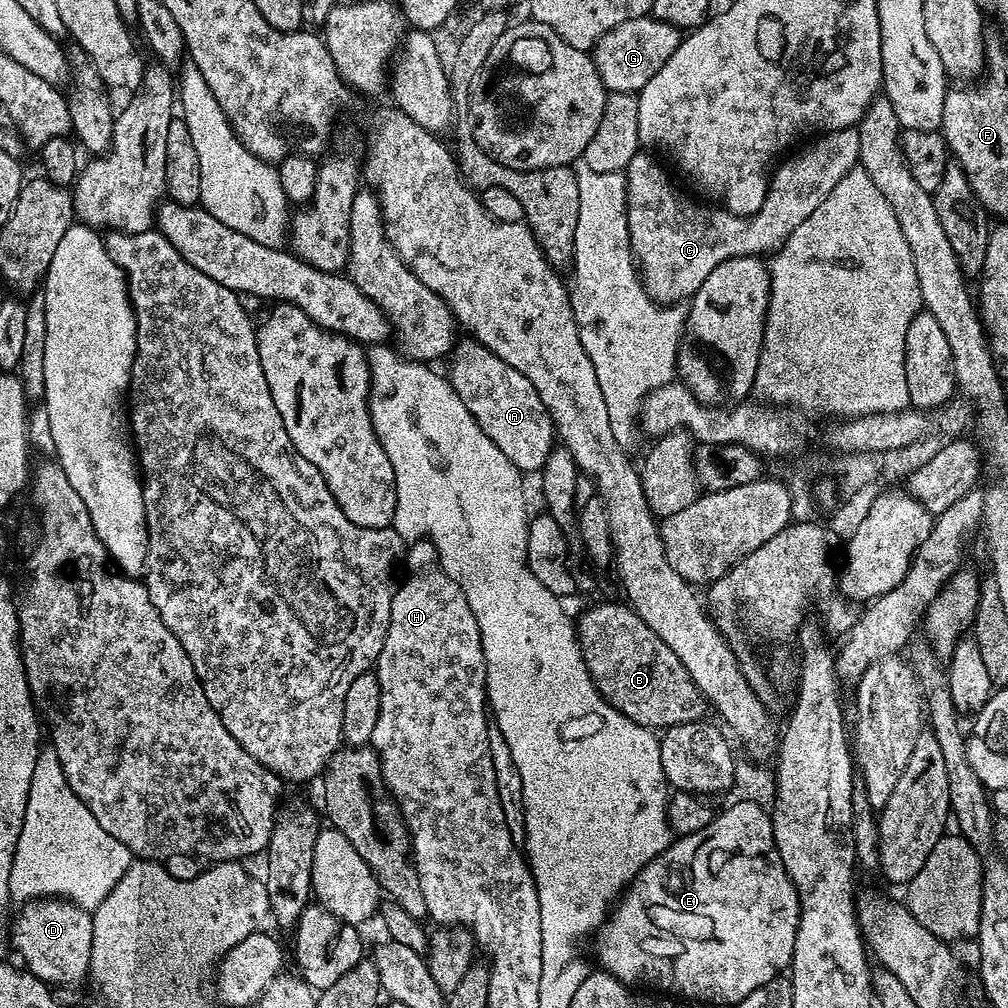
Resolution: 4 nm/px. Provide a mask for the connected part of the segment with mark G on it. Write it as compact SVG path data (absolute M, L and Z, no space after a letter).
M649 14L630 18L614 26L614 30L602 34L596 47L591 49L590 55L608 92L639 94L646 86L646 82L650 82L650 78L654 78L654 74L658 74L658 70L666 66L670 54L678 50L681 39L681 29Z

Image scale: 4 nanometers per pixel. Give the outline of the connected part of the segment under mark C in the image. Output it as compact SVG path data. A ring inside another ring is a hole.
M859 127L826 132L812 142L812 148L798 153L797 156L789 155L773 171L762 206L749 216L739 216L726 208L713 206L711 203L699 204L698 201L691 200L686 193L679 192L672 185L667 170L655 160L657 159L655 155L647 151L641 150L634 158L630 158L626 169L630 246L640 280L644 283L649 298L665 306L676 306L681 302L691 301L693 294L702 286L702 282L706 282L706 278L718 266L722 266L722 262L739 256L763 257L782 247L786 238L790 238L790 234L794 234L794 230L798 230L798 226L802 226L802 222L806 222L806 218L810 218L810 214L814 214L814 210L818 210L818 206L826 202L826 194L830 194L830 190L834 190L838 182L842 182L842 178L849 170L857 167L860 159Z

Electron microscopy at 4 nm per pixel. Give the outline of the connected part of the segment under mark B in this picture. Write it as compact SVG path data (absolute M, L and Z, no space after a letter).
M619 603L596 604L575 621L584 661L600 695L643 728L663 730L682 722L705 719L704 696L678 654L642 622L635 609Z

